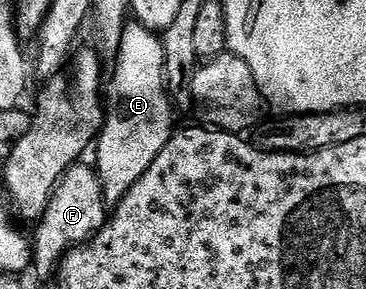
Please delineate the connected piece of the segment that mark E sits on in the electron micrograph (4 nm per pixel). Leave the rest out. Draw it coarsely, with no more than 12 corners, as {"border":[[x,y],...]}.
{"border":[[122,33],[94,144],[122,202],[172,139],[164,41]]}

